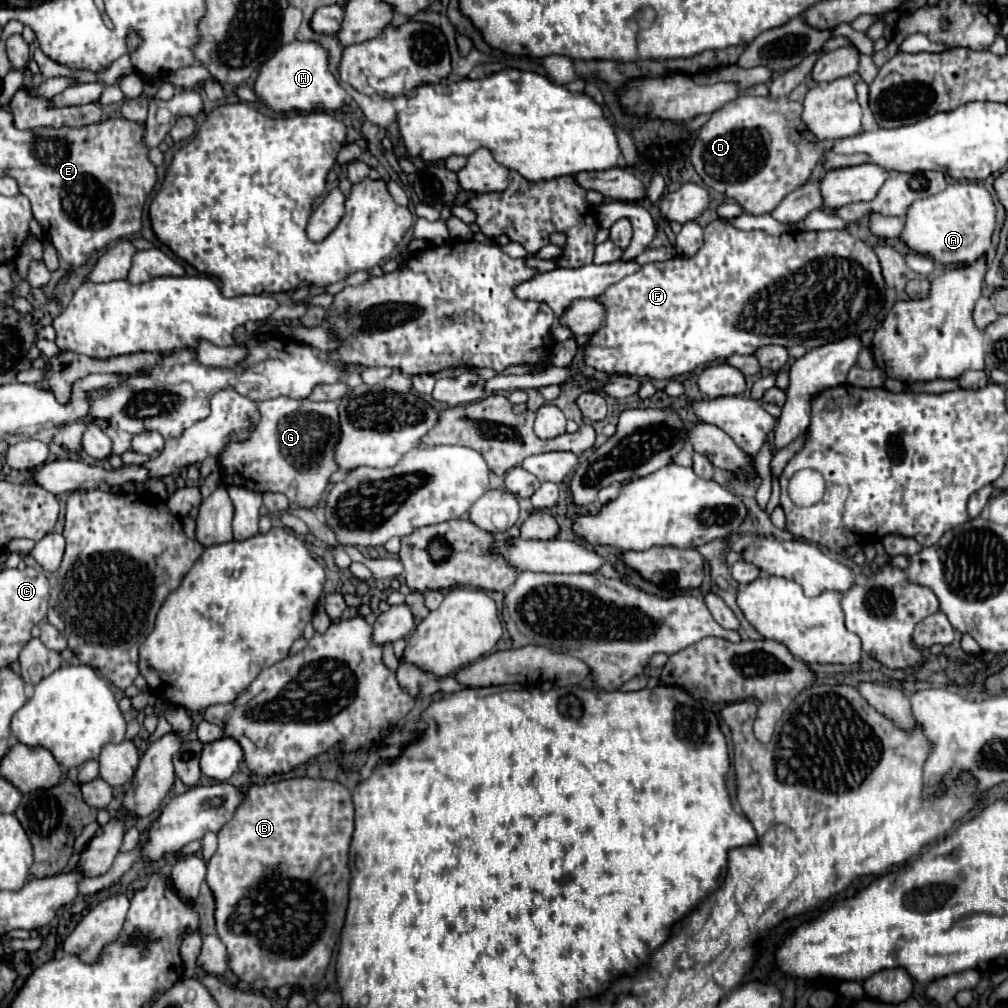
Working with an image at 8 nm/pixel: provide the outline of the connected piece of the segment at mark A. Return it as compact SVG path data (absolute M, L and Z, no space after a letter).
M954 182L944 192L912 202L908 206L904 214L900 242L916 254L932 256L938 264L970 266L990 248L994 214L994 200L984 186L976 182Z

